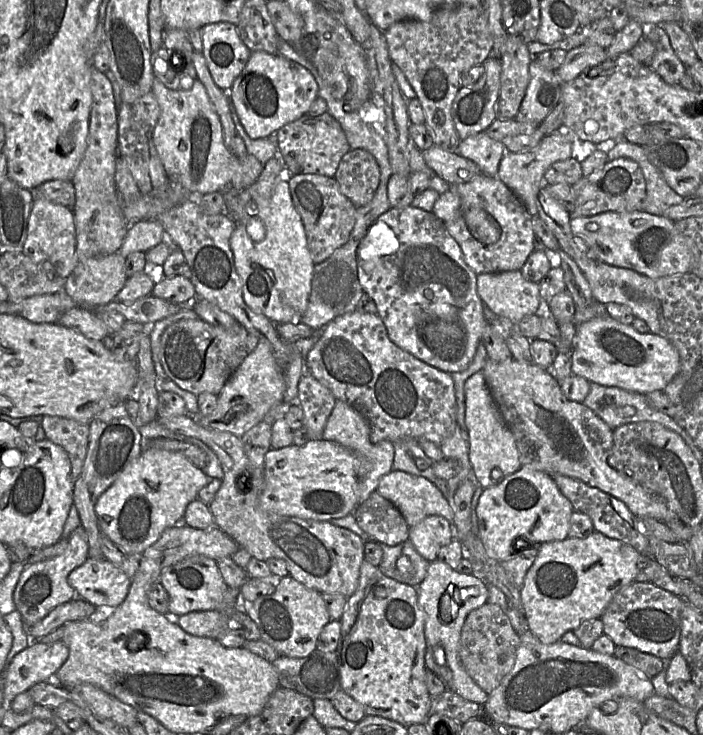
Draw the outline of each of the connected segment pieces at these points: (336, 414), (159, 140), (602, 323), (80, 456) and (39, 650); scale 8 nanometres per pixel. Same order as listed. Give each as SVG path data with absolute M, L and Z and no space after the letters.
M336 400L335 406L328 417L323 439L334 441L350 450L358 461L358 505L373 491L377 490L380 479L393 469L394 444L389 440L372 443L369 438L368 421L353 407L343 401Z
M155 78L152 85L160 107L160 115L154 129L153 142L169 180L177 180L186 189L202 195L236 189L241 191L253 184L261 174L263 164L251 154L238 158L225 145L223 128L203 83L195 79L187 89L172 90Z
M611 316L597 317L576 327L571 354L573 375L584 377L589 382L608 387L617 387L640 394L663 391L680 369L680 357L676 348L665 338L653 333L639 333L632 325L618 322Z
M43 416L41 425L46 439L61 446L71 462L71 477L75 482L82 474L89 445L90 424L60 416Z
M31 640L24 650L15 655L4 679L6 706L35 684L52 681L68 655L68 647L62 640L54 643Z

